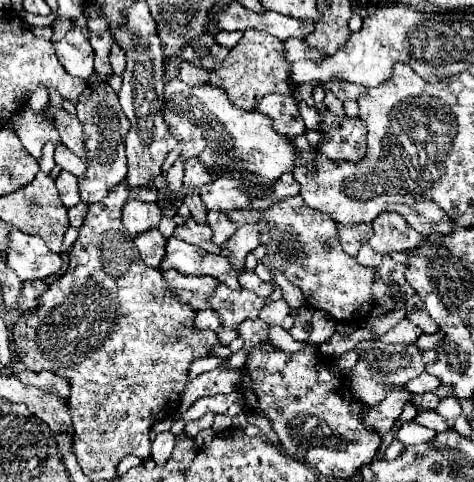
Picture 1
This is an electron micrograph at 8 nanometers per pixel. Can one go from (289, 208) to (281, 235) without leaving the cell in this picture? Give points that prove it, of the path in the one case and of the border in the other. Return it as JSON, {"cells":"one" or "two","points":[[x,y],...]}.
{"cells":"one","points":[[282,222]]}

